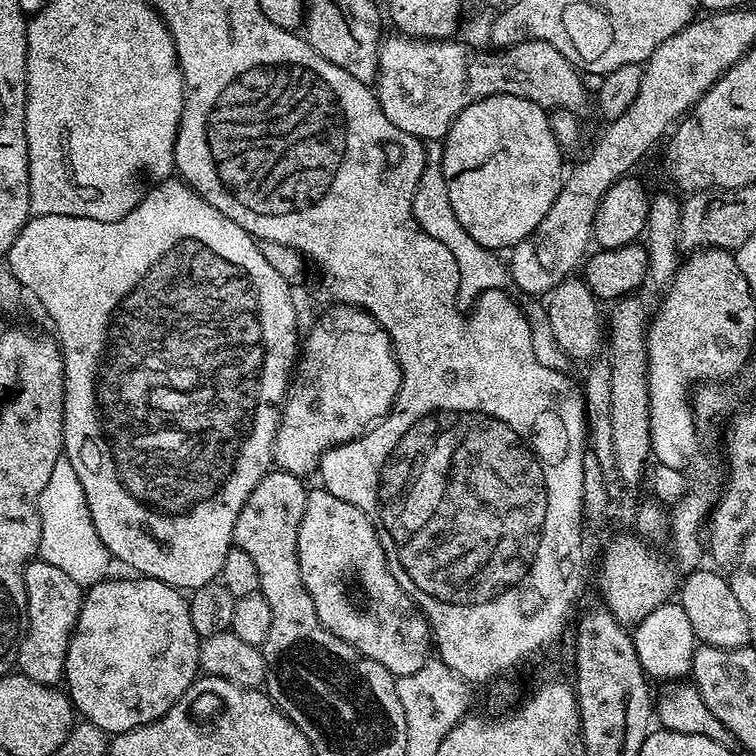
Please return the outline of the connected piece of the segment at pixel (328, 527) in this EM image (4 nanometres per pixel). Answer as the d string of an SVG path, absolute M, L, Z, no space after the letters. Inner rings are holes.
M323 486L313 487L306 498L306 514L298 530L298 566L322 626L342 642L386 666L397 678L414 674L429 660L428 619L394 582L376 527L358 506L334 498Z

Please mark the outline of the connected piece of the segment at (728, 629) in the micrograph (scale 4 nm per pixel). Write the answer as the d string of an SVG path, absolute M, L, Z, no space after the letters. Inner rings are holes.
M701 566L695 570L689 571L688 576L679 581L678 584L678 602L686 615L690 618L690 624L693 626L693 634L700 644L709 644L719 648L743 648L750 641L750 622L746 614L742 611L742 605L738 603L738 598L734 598L734 590L727 575L719 576L711 567Z

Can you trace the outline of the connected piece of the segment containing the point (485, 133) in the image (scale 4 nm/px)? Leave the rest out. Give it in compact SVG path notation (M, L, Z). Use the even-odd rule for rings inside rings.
M491 96L466 106L448 127L442 147L444 168L456 175L447 177L450 206L454 206L458 222L466 226L466 234L482 246L493 250L511 249L534 231L558 197L562 183L562 153L550 130L548 112L526 98ZM491 168L496 168L496 176L464 176L467 172L488 172Z

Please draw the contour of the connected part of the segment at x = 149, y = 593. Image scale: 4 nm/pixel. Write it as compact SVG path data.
M148 576L132 578L136 580L112 579L105 578L100 580L84 592L84 601L80 607L78 622L72 631L70 646L66 650L66 666L64 667L63 678L63 683L65 685L68 684L66 695L71 700L73 709L79 715L81 712L84 715L81 717L87 723L98 726L102 731L109 734L134 730L138 726L149 724L158 718L162 718L162 714L166 714L170 710L170 706L174 706L174 702L178 702L178 698L182 698L182 694L186 694L186 690L197 680L198 673L200 672L200 641L202 639L194 630L194 622L190 622L188 596L181 589L172 588L166 582L158 582L157 580L150 579Z

